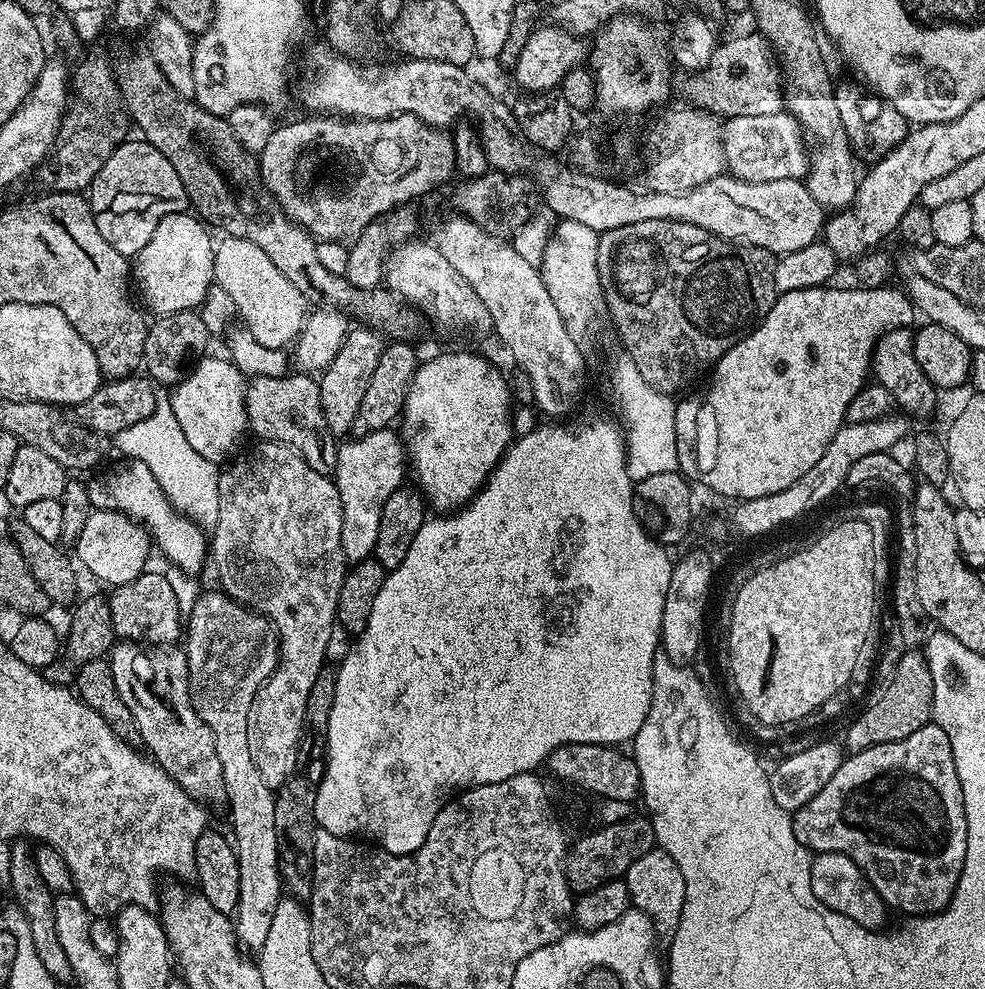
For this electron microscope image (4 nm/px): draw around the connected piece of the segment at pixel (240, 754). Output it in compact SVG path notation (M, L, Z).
M223 590L215 591L208 593L205 591L203 594L200 594L196 600L193 612L186 617L186 640L188 636L188 644L186 643L186 651L188 653L188 689L190 690L190 698L192 699L194 710L198 714L198 718L202 718L202 722L206 722L206 726L210 726L210 734L214 734L214 747L218 749L218 758L222 762L222 778L226 782L226 794L228 795L226 809L228 808L228 820L232 823L230 839L234 845L236 857L238 858L238 874L240 875L238 878L238 902L236 903L236 911L234 913L236 938L249 953L256 954L259 953L261 946L266 942L266 934L270 934L270 922L274 922L274 910L278 908L278 902L282 899L282 877L280 875L280 863L282 860L280 848L282 852L282 841L279 832L276 831L276 827L274 826L276 793L264 781L262 774L254 766L254 758L250 758L250 738L246 738L246 722L250 714L250 702L254 702L254 694L258 694L260 687L267 682L270 674L276 668L276 663L280 661L280 650L276 638L276 629L272 627L272 622L267 616L262 616L259 612L236 603Z

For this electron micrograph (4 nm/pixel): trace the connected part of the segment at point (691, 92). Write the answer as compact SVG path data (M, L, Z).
M759 34L736 36L725 44L724 41L717 43L708 65L700 72L691 73L687 79L684 84L687 103L717 118L785 111L781 69L769 43Z

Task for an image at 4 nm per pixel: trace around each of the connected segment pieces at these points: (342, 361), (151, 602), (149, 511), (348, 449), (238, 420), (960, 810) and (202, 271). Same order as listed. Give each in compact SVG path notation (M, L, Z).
M356 326L356 329L353 327L328 367L319 373L322 414L326 414L326 426L333 436L344 438L351 433L354 418L358 415L358 405L366 395L366 386L378 366L384 345L385 341L374 329L367 326Z
M145 570L133 581L111 589L107 597L110 622L117 637L124 642L150 644L176 644L182 636L182 617L173 587L163 571Z
M120 458L117 461L113 468L105 467L100 470L105 472L97 471L97 476L87 481L93 509L120 512L138 522L148 532L151 543L157 549L160 547L160 552L169 560L169 565L189 574L202 571L204 564L206 568L210 544L206 539L205 529L174 508L166 498L162 486L158 486L158 478L150 474L150 466L146 466L146 462L135 458Z
M383 428L365 436L349 439L336 450L334 479L342 502L342 550L348 562L367 560L376 551L378 522L382 522L382 506L386 498L405 483L406 444L395 436L392 428Z
M212 355L201 357L185 373L184 379L173 387L168 406L190 446L207 461L222 464L239 453L238 448L248 432L244 400L246 380L229 359Z
M929 722L922 726L922 730L914 730L914 734L902 738L898 742L886 742L882 746L870 746L861 752L853 752L834 770L834 778L806 802L792 816L794 826L794 838L802 842L802 846L807 848L809 853L819 854L821 852L837 852L846 854L854 863L864 871L865 878L870 882L870 886L884 899L884 903L889 909L905 912L903 915L908 918L917 916L933 916L936 912L941 912L950 902L954 890L958 886L958 878L962 874L962 866L966 858L966 810L964 809L964 799L962 798L962 786L958 782L958 770L954 766L954 750L950 750L950 738L946 738L946 730L942 730L934 722Z
M185 210L166 214L158 222L150 242L131 261L130 276L140 287L139 299L144 299L143 307L156 316L175 312L190 312L199 309L206 294L214 287L214 247L213 233L205 221Z

